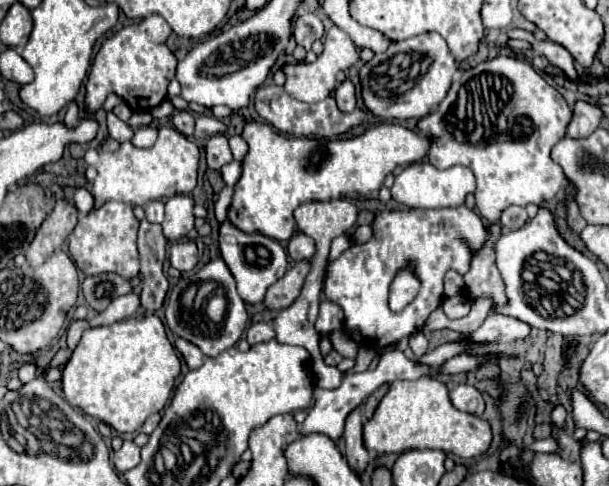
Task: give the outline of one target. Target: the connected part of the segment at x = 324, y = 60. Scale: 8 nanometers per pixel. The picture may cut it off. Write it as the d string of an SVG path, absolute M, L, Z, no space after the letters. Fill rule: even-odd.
M330 27L324 35L324 53L318 55L318 59L314 63L298 63L298 65L286 65L284 73L286 73L286 93L298 101L304 103L316 103L326 99L336 85L336 73L344 71L348 67L352 67L358 61L358 49L352 43L352 39L348 37L348 33L344 33L338 27Z

